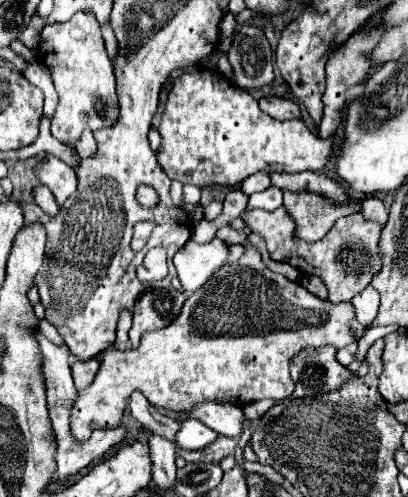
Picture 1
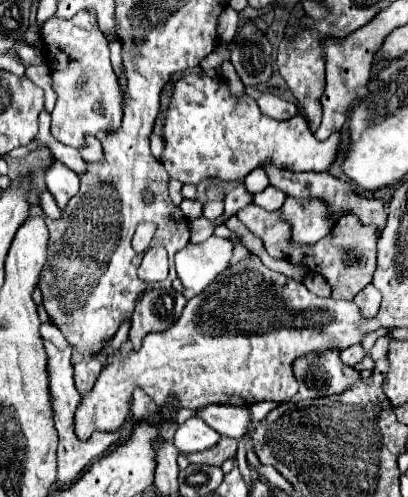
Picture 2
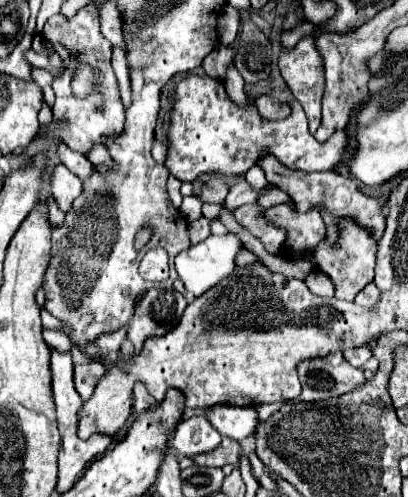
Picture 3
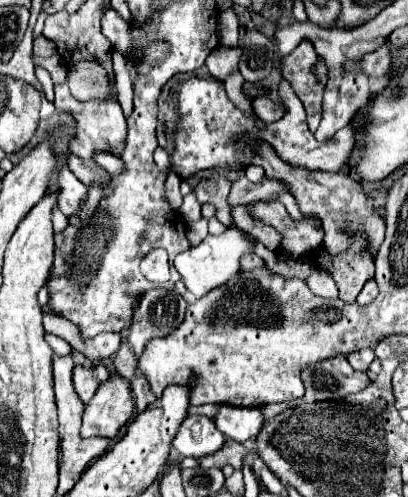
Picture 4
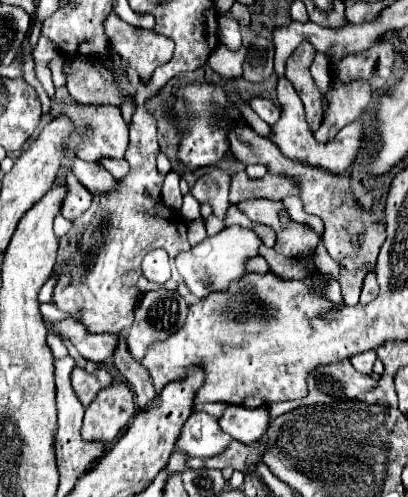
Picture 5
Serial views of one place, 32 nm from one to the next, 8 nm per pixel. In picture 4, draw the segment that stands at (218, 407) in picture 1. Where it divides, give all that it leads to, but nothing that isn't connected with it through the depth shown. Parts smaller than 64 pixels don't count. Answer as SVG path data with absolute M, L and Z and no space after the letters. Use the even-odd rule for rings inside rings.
M222 406L214 418L220 432L236 442L256 440L264 428L264 414L260 408L240 408L240 406Z

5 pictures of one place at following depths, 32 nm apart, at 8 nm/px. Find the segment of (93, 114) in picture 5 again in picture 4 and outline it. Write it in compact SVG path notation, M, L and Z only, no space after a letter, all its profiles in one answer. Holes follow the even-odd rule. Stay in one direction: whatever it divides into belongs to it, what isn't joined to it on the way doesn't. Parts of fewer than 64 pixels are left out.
M60 84L56 88L56 102L54 104L58 108L70 108L76 114L76 120L78 120L78 126L74 128L76 140L70 146L76 156L80 156L84 160L92 160L100 152L108 152L108 154L114 154L114 156L122 154L128 126L126 126L120 104L116 104L116 102L98 102L98 100L94 100L94 102L78 102L78 100L72 98L66 84Z

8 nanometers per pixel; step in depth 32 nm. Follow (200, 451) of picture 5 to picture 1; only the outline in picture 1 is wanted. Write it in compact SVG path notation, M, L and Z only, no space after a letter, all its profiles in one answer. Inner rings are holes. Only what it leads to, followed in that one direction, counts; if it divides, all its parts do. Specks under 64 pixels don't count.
M188 418L182 422L182 428L176 434L176 446L182 450L204 450L216 438L218 434L212 428L208 428L196 418Z

